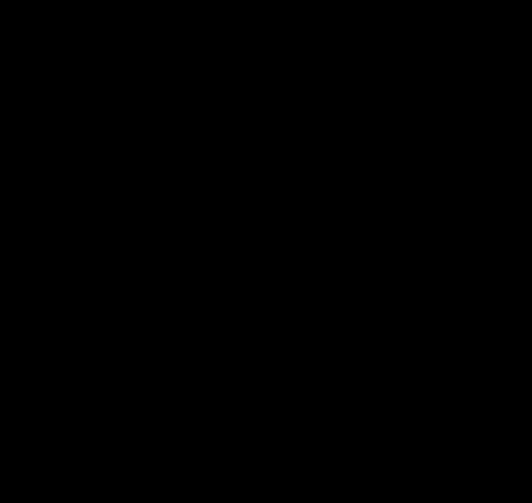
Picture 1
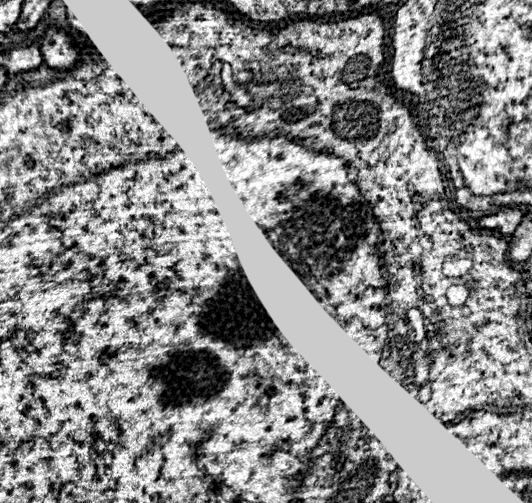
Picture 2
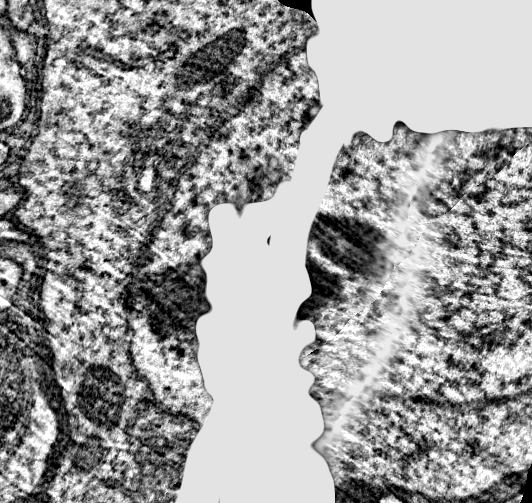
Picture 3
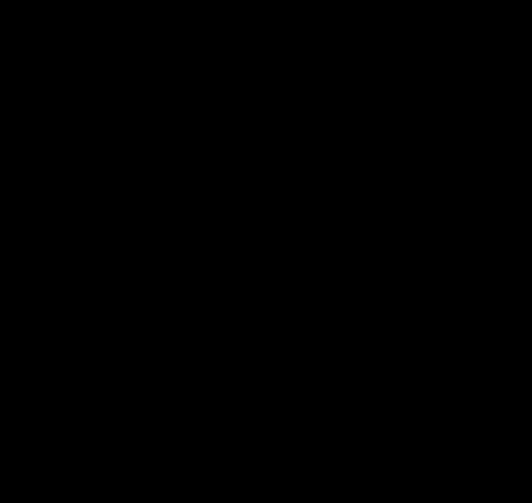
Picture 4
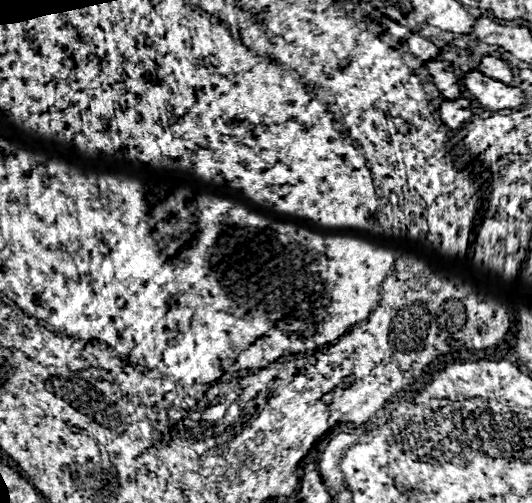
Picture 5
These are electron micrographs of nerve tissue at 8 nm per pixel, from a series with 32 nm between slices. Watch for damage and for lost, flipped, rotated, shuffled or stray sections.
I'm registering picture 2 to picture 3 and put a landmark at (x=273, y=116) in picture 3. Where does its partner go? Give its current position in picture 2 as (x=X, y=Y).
(x=259, y=468)

